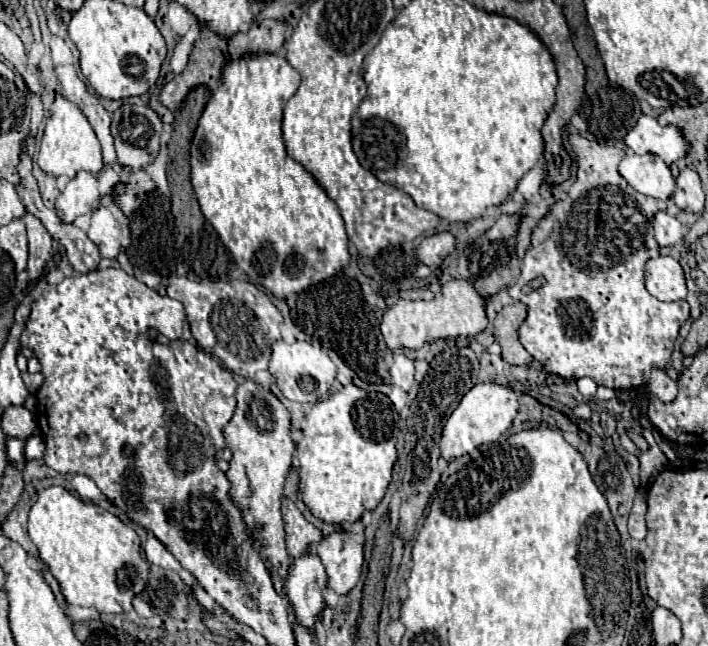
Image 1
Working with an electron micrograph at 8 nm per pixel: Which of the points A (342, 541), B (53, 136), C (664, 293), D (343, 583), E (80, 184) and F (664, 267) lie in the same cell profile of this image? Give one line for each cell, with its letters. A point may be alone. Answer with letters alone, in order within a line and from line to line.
A D
B
C F
E

